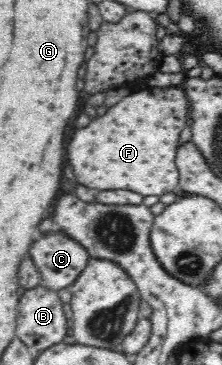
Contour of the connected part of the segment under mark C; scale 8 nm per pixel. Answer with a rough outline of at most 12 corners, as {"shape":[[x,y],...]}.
{"shape":[[62,232],[36,240],[41,285],[69,287],[90,260]]}

